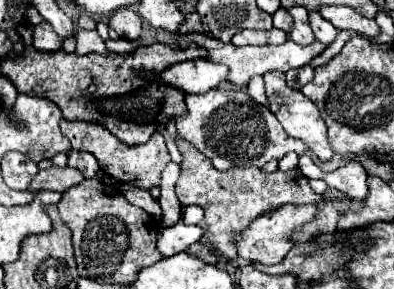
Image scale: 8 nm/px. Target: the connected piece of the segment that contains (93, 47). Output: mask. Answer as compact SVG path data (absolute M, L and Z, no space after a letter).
M78 29L74 33L74 37L76 37L76 43L78 43L78 47L76 47L78 55L86 55L86 53L108 53L106 47L104 47L104 41L100 39L98 33L90 33L86 29Z

